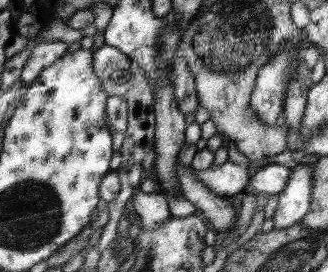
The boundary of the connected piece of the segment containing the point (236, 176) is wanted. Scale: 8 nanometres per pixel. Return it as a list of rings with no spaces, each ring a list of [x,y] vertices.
[[[227,161],[222,165],[210,166],[205,170],[195,170],[195,176],[214,193],[230,197],[248,188],[251,168]]]

